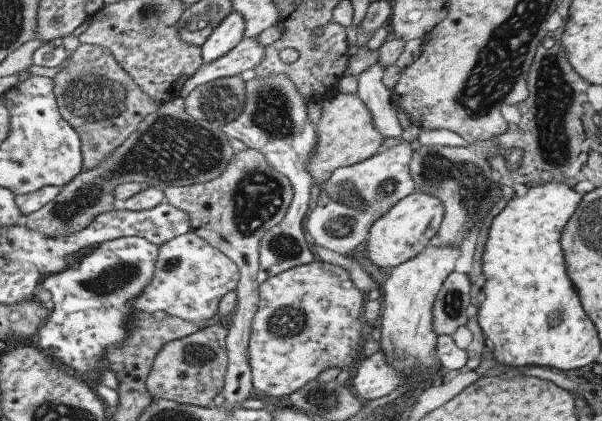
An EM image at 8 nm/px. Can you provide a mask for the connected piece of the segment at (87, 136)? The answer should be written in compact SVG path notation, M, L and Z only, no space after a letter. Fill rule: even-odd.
M80 44L69 65L57 73L53 92L61 116L78 132L82 142L82 170L93 170L137 130L139 123L162 104L149 98L105 47Z

